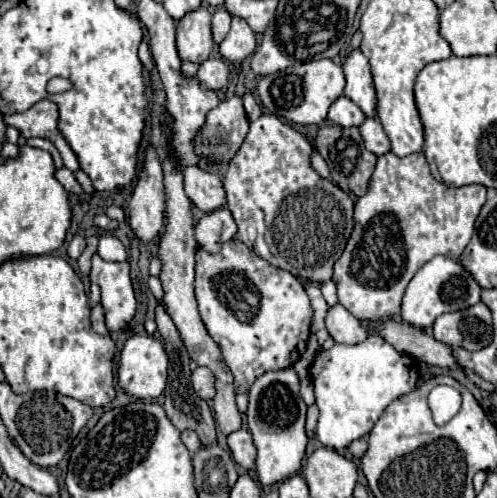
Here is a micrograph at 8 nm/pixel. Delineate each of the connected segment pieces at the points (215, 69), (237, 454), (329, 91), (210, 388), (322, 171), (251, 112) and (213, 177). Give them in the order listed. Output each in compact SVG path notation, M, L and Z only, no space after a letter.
M215 56L205 60L197 72L199 86L205 90L215 90L215 92L221 90L227 84L227 78L229 78L229 68L227 68L225 60L215 58Z
M239 428L235 432L231 432L227 436L227 446L231 450L233 460L243 466L245 470L253 470L255 466L255 446L253 446L253 438L251 432L247 428Z
M311 60L297 68L285 68L283 72L275 72L259 78L255 90L261 102L263 112L285 118L287 122L297 124L321 124L327 118L329 106L343 94L345 76L339 64L333 60Z
M195 368L191 374L191 384L199 398L211 400L215 396L215 382L209 368Z
M317 152L311 154L311 168L313 168L319 176L323 176L323 178L329 178L329 176L331 176L331 174L329 174L329 168L327 168L327 164L325 164L325 160L323 160Z
M243 94L243 106L245 106L249 120L257 120L261 116L261 108L259 108L257 100L253 98L253 94Z
M201 166L185 168L185 194L203 212L217 210L227 202L219 172Z

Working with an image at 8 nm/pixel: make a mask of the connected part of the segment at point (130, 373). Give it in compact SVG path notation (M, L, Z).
M131 336L127 338L127 342L123 344L123 350L119 354L119 370L117 370L117 378L119 378L119 386L135 398L157 398L163 394L165 384L167 384L167 366L169 366L169 358L165 354L163 344L153 338L153 336Z

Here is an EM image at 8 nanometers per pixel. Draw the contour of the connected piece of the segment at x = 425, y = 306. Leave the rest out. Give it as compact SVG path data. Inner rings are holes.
M435 256L431 262L427 262L409 282L403 304L401 304L401 318L403 322L427 330L433 326L435 318L445 314L445 312L457 312L465 310L481 300L481 288L479 284L471 278L471 274L455 260L447 256Z

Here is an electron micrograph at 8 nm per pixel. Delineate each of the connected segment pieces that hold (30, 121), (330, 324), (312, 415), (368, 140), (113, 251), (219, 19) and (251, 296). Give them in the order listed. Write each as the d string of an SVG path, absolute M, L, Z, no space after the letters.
M41 100L21 114L5 116L5 124L15 126L25 138L39 136L39 138L51 140L59 150L63 164L75 172L79 170L79 160L75 152L71 152L71 146L67 144L67 140L63 140L63 134L59 132L57 122L59 122L59 108L51 100Z
M341 304L329 306L325 326L327 326L327 332L331 334L331 338L341 344L359 344L367 336L361 322L355 316L351 316Z
M315 404L309 406L309 410L307 410L307 436L311 438L311 446L315 446L315 448L319 448L319 442L313 444L313 438L315 438L315 426L317 426L317 416L319 416L317 406L315 406Z
M365 118L363 124L359 126L359 132L363 136L365 148L369 152L373 152L375 156L387 154L391 150L391 142L389 142L389 138L387 138L387 134L377 118Z
M103 234L99 238L99 250L97 252L99 252L99 256L103 260L109 260L109 262L123 262L123 260L127 260L123 244L113 234Z
M219 8L217 12L213 12L213 18L211 18L211 30L213 30L213 40L219 44L227 32L229 32L229 26L231 26L231 14L223 8Z
M229 240L217 254L197 250L195 254L195 296L199 314L209 336L221 348L221 354L235 378L235 392L249 392L251 384L269 370L283 370L293 366L305 352L311 324L311 304L307 292L291 272L271 266L267 260L251 252L243 242Z

